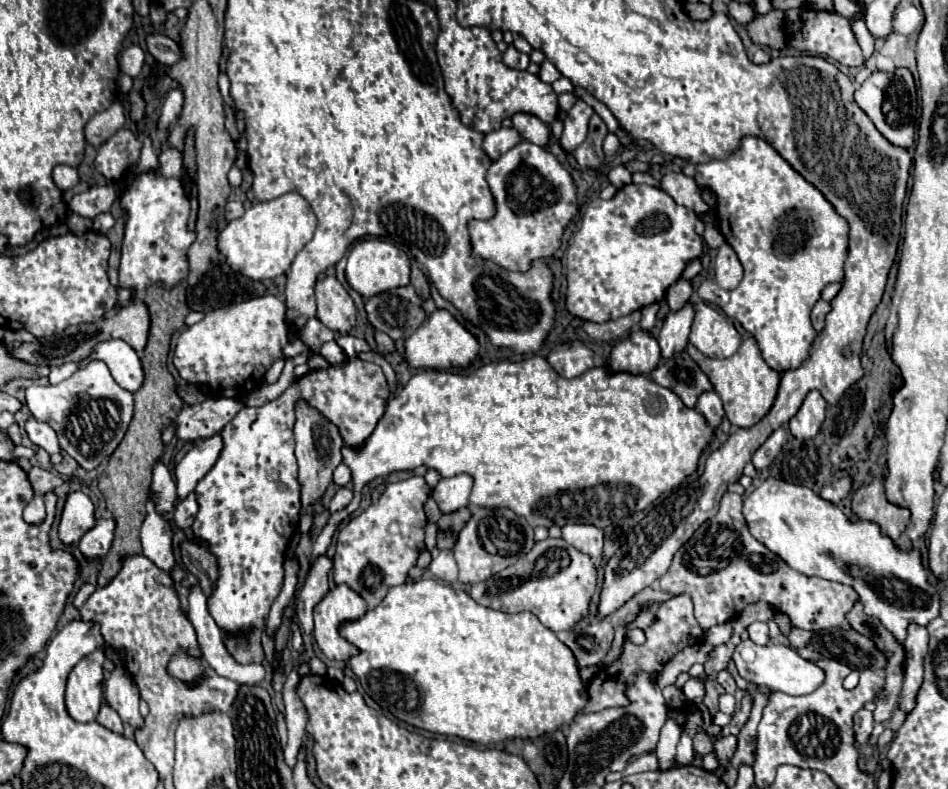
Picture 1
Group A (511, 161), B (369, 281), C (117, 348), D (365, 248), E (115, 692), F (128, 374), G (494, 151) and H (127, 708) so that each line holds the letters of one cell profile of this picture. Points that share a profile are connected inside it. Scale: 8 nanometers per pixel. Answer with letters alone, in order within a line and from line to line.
A
B D
C F
E H
G

